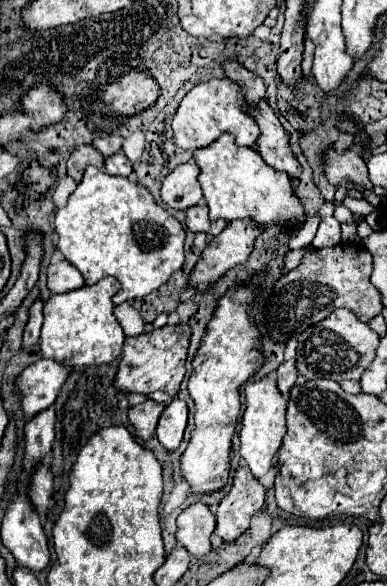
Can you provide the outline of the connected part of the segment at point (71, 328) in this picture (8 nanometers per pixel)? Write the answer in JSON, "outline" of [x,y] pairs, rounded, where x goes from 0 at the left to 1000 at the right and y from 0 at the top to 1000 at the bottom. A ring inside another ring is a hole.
{"outline":[[[158,444],[127,454],[121,488],[137,505],[111,522],[116,549],[101,584],[111,611],[137,611],[168,618],[173,625],[282,621],[302,614],[313,608],[323,570],[292,536],[297,519],[287,509],[297,505],[297,498],[307,498],[307,481],[287,471],[256,478],[245,488],[220,488],[214,468],[189,451],[173,451],[173,444]]]}

